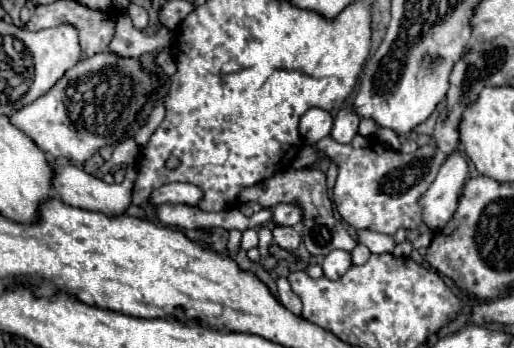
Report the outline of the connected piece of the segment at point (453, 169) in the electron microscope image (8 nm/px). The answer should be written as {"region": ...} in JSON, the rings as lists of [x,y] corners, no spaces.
{"region":[[[460,154],[450,156],[442,164],[438,176],[434,178],[434,184],[420,198],[422,220],[426,228],[434,232],[442,230],[444,224],[452,218],[460,190],[466,182],[466,174],[468,174],[468,166]]]}

